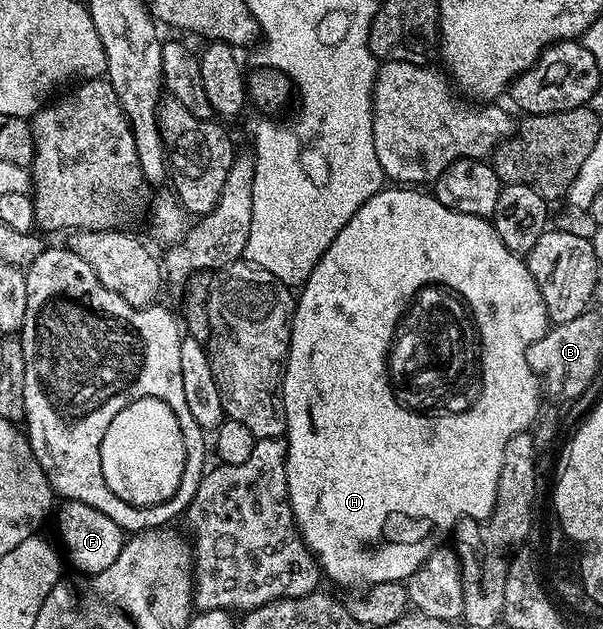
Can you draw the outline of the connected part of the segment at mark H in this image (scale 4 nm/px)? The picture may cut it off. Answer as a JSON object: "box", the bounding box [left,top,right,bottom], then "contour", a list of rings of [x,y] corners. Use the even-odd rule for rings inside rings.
{"box":[281,188,549,588],"contour":[[[390,188],[378,190],[373,196],[369,196],[369,200],[365,200],[365,204],[361,204],[361,208],[357,208],[357,212],[353,212],[349,224],[345,224],[345,228],[341,228],[341,232],[337,232],[333,244],[329,244],[329,248],[319,258],[319,263],[315,265],[313,272],[307,277],[306,282],[303,283],[301,289],[298,291],[295,315],[291,317],[291,343],[287,349],[287,360],[283,367],[283,384],[281,387],[283,411],[287,417],[287,428],[285,431],[285,441],[287,443],[285,476],[287,477],[287,487],[289,488],[289,504],[291,505],[291,511],[295,517],[299,534],[303,538],[303,543],[305,543],[306,546],[311,549],[312,554],[315,555],[315,558],[319,562],[320,571],[322,571],[326,577],[328,574],[339,586],[359,586],[355,588],[376,586],[382,582],[403,582],[408,579],[411,574],[421,568],[423,562],[434,550],[444,545],[445,540],[443,540],[443,537],[445,537],[446,534],[448,537],[448,535],[454,531],[455,526],[460,520],[463,518],[482,520],[489,517],[489,515],[495,511],[497,480],[501,476],[503,458],[507,454],[509,440],[513,440],[513,436],[524,433],[524,431],[528,429],[527,425],[539,414],[541,383],[529,368],[529,364],[527,363],[527,350],[534,342],[541,340],[541,336],[545,336],[549,329],[549,319],[545,308],[545,301],[542,299],[541,292],[538,291],[538,286],[530,274],[530,269],[527,267],[526,261],[509,248],[505,248],[501,236],[497,236],[494,225],[492,225],[488,219],[469,216],[465,212],[453,212],[453,208],[445,208],[445,204],[438,202],[434,193],[427,192],[427,194],[422,194],[422,192],[419,191],[422,189],[419,188],[391,189],[395,190],[390,190]],[[367,338],[399,339],[392,344],[391,355],[379,355],[371,354],[371,342]]]}

